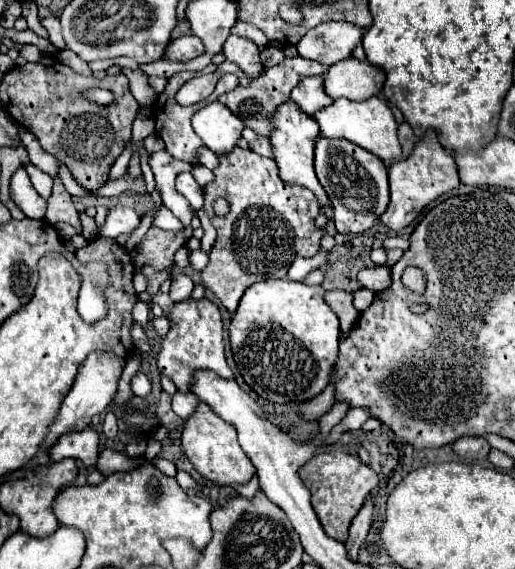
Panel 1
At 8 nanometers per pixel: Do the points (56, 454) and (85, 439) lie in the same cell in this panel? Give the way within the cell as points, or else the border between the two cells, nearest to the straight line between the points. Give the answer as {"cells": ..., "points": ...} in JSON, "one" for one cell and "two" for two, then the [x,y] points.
{"cells":"one","points":[[72,451]]}

